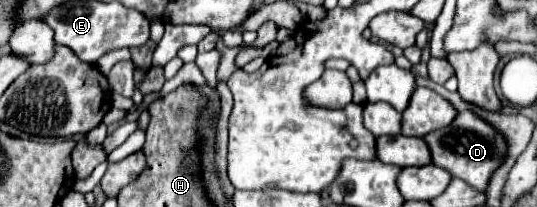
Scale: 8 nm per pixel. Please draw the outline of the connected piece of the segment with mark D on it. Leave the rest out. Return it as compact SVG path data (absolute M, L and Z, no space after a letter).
M473 111L459 113L451 125L427 133L423 137L429 151L431 151L431 163L445 169L451 177L463 179L467 185L483 191L483 185L487 185L487 177L491 177L491 169L495 165L501 165L505 157L505 139L483 119L479 119Z

